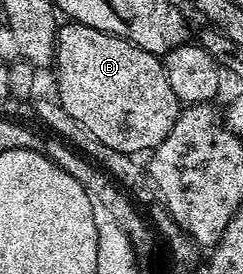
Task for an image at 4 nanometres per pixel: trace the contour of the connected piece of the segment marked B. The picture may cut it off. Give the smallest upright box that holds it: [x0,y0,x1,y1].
[53,21,180,156]

